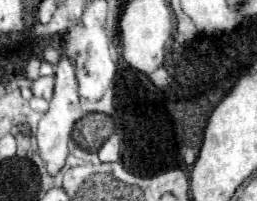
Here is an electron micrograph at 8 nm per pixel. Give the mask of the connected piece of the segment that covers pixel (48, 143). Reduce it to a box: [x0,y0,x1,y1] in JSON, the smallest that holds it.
[37,56,83,174]

